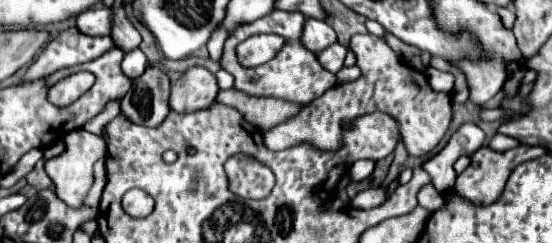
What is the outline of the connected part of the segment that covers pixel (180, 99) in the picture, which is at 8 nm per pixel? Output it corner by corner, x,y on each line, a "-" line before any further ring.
189,67
173,85
169,95
169,107
177,113
197,111
209,107
215,101
219,87
215,75
205,67

